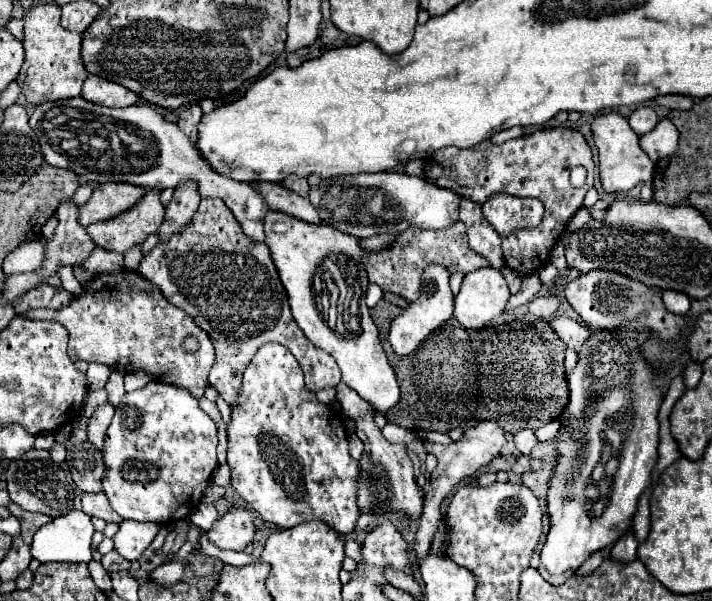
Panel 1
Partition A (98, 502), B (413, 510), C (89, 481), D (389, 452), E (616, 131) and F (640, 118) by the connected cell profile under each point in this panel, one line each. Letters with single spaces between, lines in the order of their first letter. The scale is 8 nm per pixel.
A
B D
C
E
F

